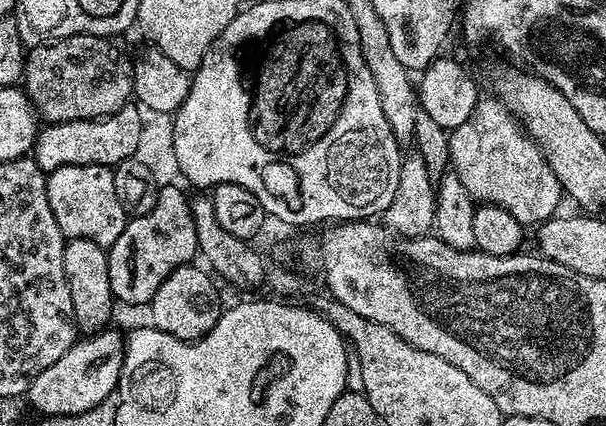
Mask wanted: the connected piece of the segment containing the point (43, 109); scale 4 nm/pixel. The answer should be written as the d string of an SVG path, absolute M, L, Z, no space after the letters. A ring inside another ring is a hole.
M68 35L62 39L48 41L32 46L26 52L25 62L23 65L23 74L21 76L21 86L27 92L27 97L31 101L32 107L35 108L36 116L47 123L64 123L65 121L81 121L82 119L103 119L107 115L117 113L122 107L128 106L132 102L132 60L127 60L127 55L119 47L114 47L114 42L97 35Z

